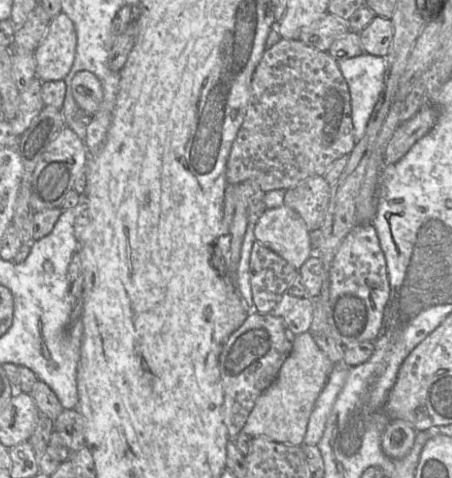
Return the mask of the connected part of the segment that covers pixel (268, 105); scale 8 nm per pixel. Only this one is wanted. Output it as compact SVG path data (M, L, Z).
M281 38L275 45L266 48L263 56L254 70L251 79L251 93L247 110L241 128L232 144L232 148L226 165L227 185L238 185L244 181L253 181L259 185L264 192L276 189L287 190L305 179L312 176L324 176L330 165L338 158L351 153L356 145L354 128L351 117L351 98L346 80L344 79L338 62L326 51L313 48L301 40Z

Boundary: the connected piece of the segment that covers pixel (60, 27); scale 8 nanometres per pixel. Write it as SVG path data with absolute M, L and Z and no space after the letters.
M61 12L51 19L44 39L34 51L36 78L42 82L64 80L73 65L76 46L74 24Z

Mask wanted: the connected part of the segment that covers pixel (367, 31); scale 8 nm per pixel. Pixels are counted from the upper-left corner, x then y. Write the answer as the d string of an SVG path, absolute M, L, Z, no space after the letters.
M375 16L359 33L363 51L379 57L385 57L393 39L391 19Z

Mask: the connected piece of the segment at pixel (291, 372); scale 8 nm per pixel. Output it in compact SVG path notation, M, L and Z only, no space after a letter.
M310 331L293 336L292 349L289 356L283 363L276 379L256 401L241 432L251 438L268 437L278 443L293 446L303 445L310 414L334 366L318 347Z

